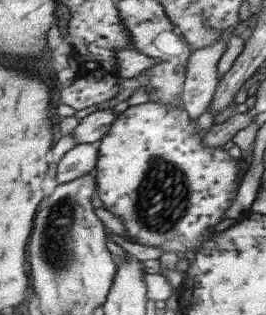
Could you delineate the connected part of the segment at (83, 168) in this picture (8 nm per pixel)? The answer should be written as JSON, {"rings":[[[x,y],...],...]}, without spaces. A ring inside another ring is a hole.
{"rings":[[[94,143],[75,145],[57,163],[56,185],[68,184],[88,175],[99,163],[99,147]]]}

